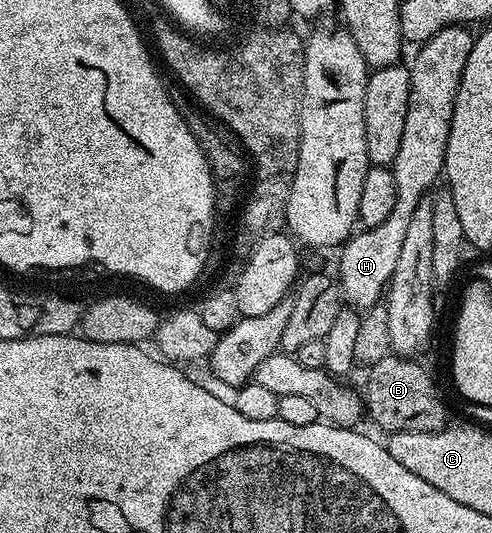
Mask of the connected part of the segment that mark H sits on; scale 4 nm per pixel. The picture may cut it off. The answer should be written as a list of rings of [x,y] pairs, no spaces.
[[[448,26],[443,28],[433,38],[418,45],[415,57],[409,61],[411,77],[409,78],[409,106],[405,110],[405,130],[401,133],[401,147],[397,149],[397,158],[389,167],[393,174],[393,182],[397,186],[397,202],[393,202],[393,211],[389,218],[375,228],[368,228],[362,234],[355,234],[342,245],[343,253],[339,256],[338,283],[342,295],[352,309],[366,310],[380,303],[385,289],[391,283],[391,275],[397,266],[397,257],[401,254],[401,246],[405,243],[405,234],[413,219],[413,210],[424,203],[427,191],[430,193],[436,187],[435,179],[442,177],[447,163],[447,143],[449,130],[453,122],[453,106],[457,102],[457,90],[461,86],[461,74],[465,74],[465,62],[469,62],[469,54],[475,45],[475,36],[467,26]]]

